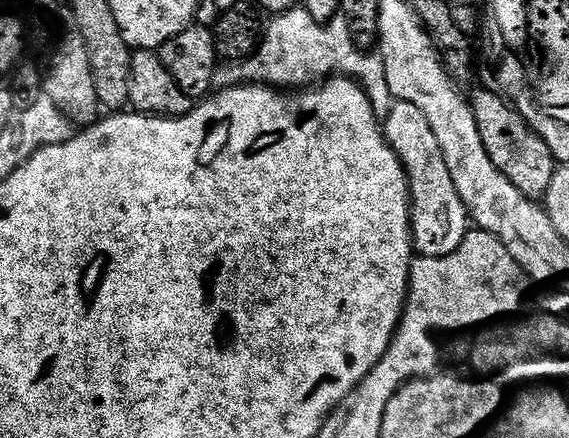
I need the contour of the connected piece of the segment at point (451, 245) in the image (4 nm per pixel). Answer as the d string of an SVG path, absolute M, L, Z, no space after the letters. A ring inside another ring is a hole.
M393 101L390 112L382 120L384 139L394 148L400 158L404 170L408 174L408 187L412 193L412 245L413 251L423 258L437 258L449 255L458 250L462 240L466 240L470 229L470 215L466 204L462 204L462 196L458 196L458 188L454 188L454 180L450 177L450 168L446 168L446 159L442 157L442 148L438 148L438 140L430 129L424 113L409 102Z

